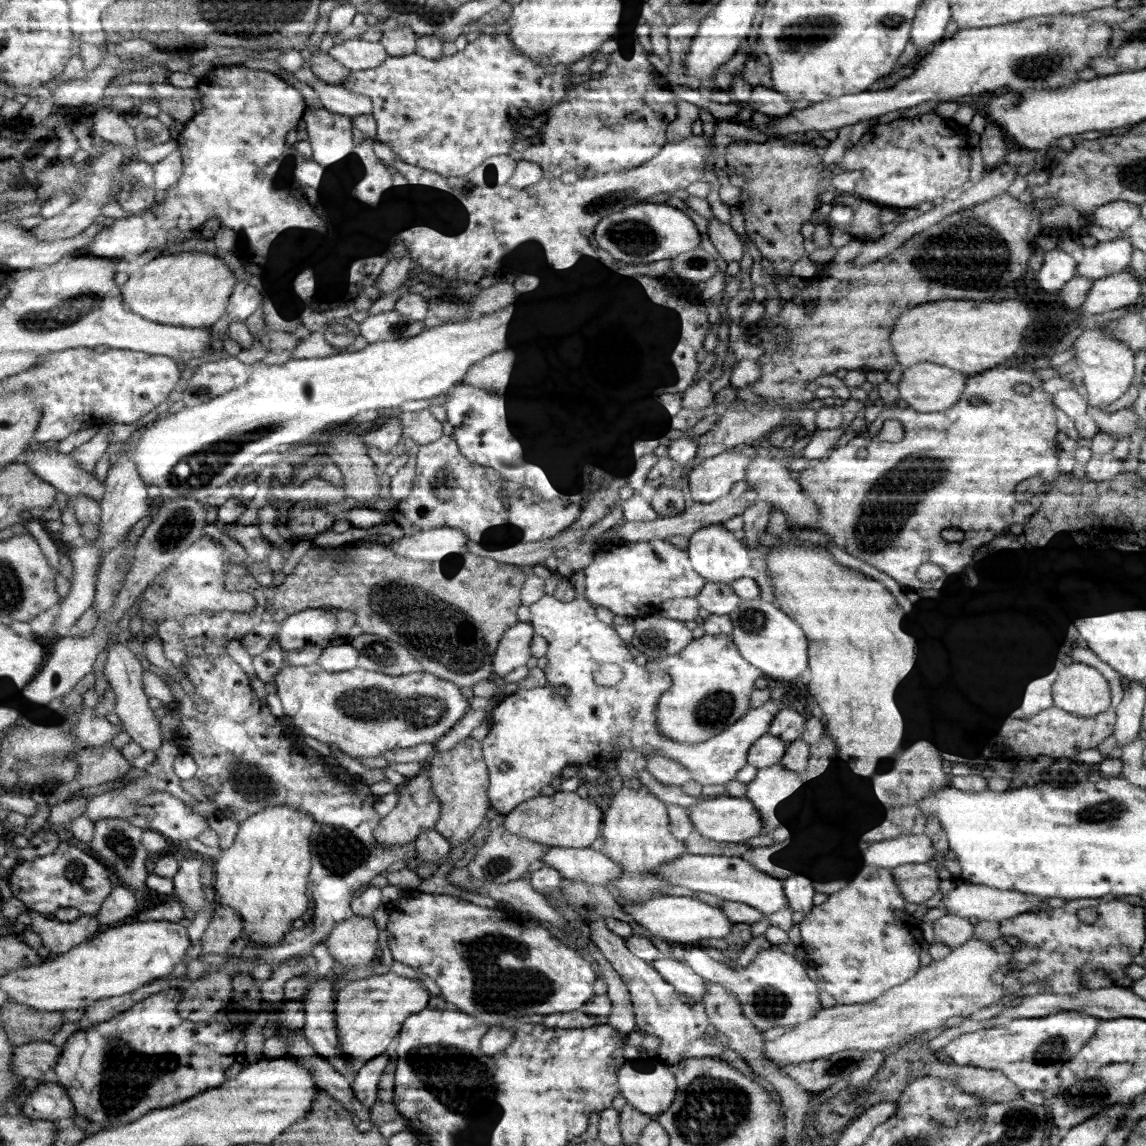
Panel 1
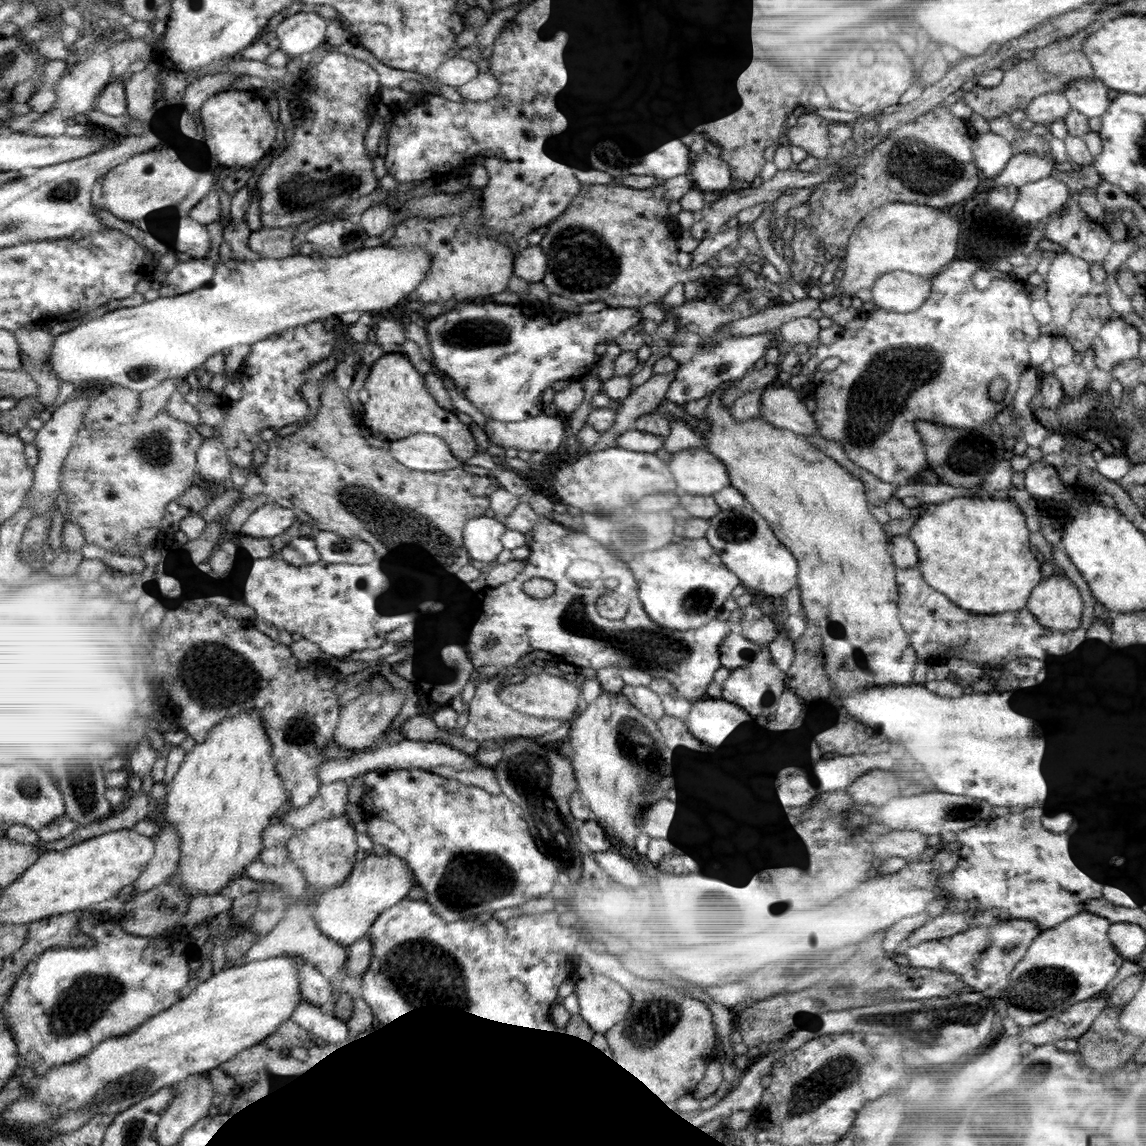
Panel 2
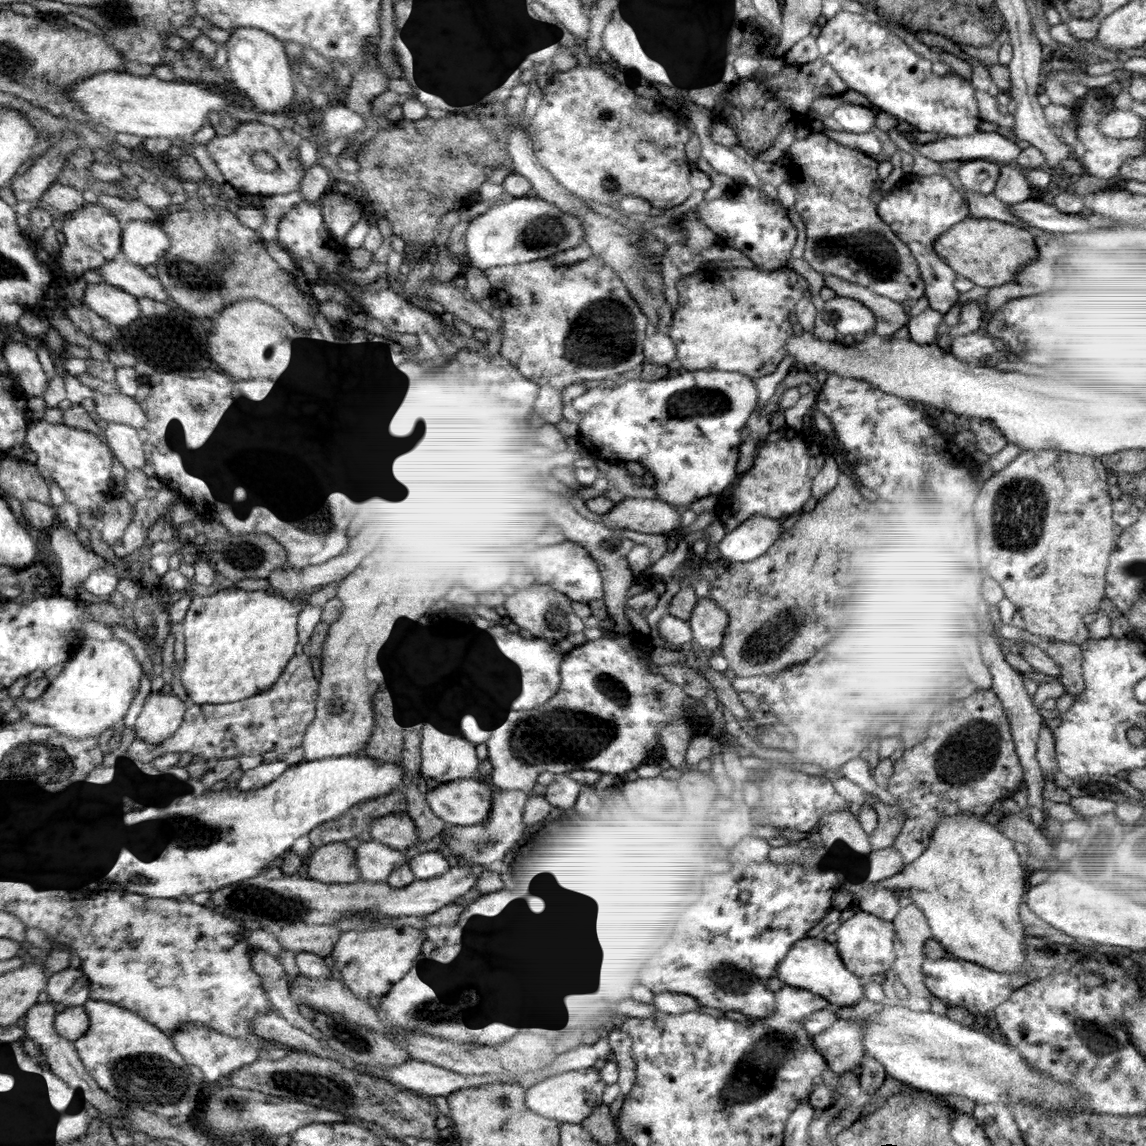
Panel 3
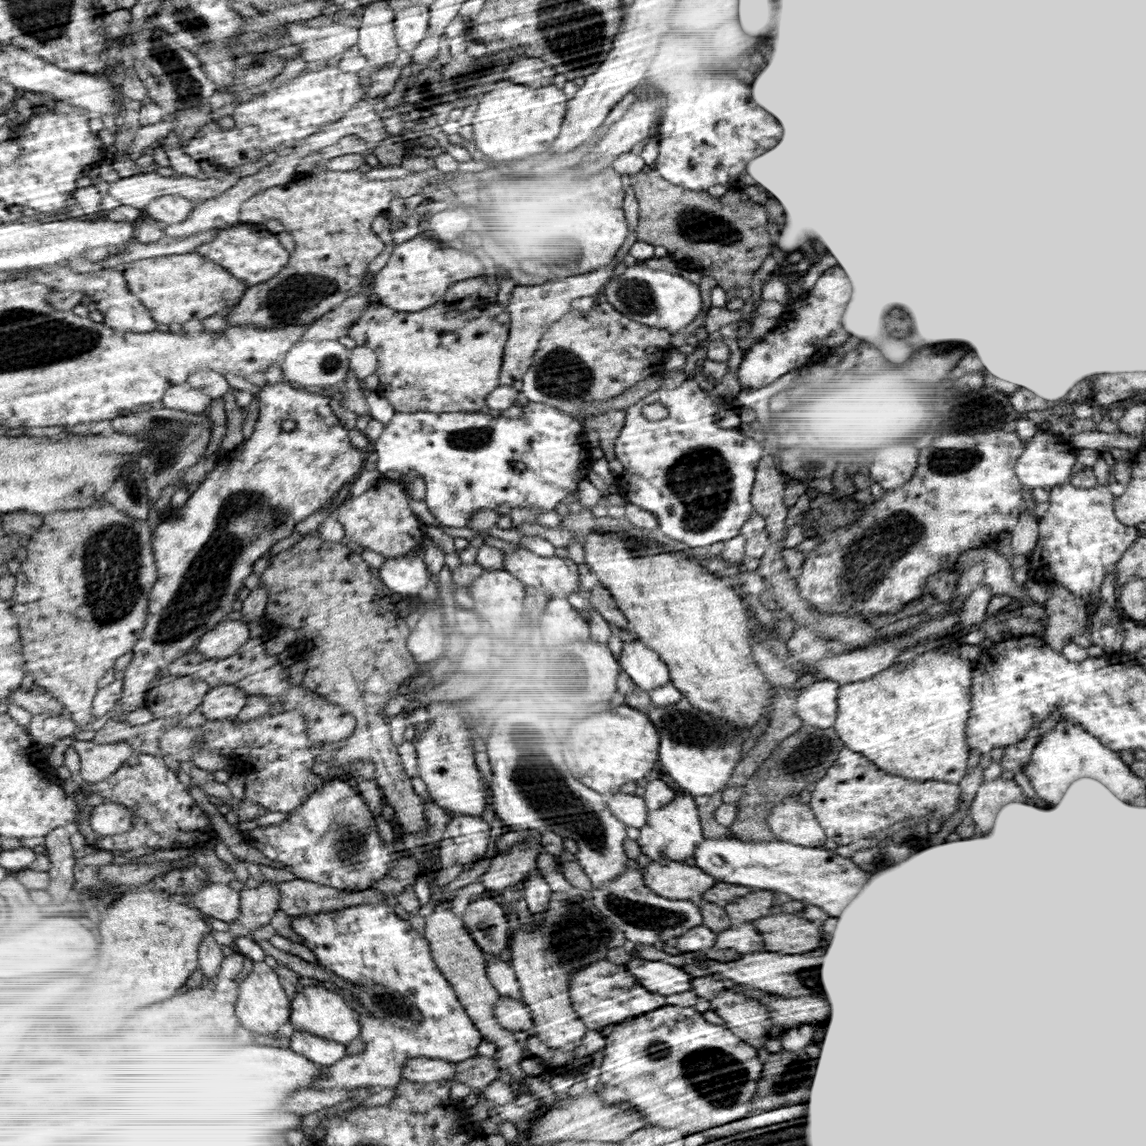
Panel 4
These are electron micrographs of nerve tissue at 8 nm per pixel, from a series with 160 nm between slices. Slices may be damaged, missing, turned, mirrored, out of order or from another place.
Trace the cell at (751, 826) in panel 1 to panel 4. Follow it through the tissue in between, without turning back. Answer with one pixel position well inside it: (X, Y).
(673, 881)

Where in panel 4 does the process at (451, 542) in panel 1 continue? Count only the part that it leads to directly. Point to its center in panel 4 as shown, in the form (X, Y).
(407, 575)

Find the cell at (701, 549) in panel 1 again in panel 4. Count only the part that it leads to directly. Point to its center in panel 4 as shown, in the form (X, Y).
(640, 664)

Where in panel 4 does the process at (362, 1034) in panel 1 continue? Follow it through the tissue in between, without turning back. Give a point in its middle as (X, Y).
(318, 1011)

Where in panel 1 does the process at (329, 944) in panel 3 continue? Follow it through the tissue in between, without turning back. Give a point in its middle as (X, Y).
(951, 930)

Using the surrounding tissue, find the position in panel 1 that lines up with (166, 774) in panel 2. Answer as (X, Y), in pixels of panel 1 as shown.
(206, 870)

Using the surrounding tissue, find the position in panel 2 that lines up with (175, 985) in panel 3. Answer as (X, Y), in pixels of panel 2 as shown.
(1017, 894)

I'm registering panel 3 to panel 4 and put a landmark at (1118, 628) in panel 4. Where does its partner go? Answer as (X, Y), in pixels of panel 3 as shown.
(53, 563)

